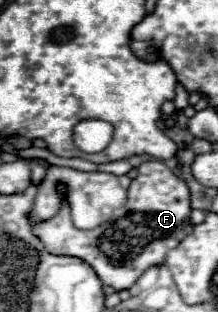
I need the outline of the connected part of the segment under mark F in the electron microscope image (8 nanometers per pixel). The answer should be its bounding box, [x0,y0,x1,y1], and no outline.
[33,161,193,291]

